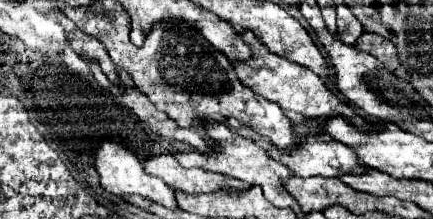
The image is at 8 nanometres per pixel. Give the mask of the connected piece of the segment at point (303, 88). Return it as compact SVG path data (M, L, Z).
M241 31L239 35L251 47L251 59L233 61L235 73L243 85L251 87L255 93L263 95L265 99L277 103L283 111L297 111L309 119L321 119L321 117L333 117L333 115L349 117L347 103L343 103L337 97L337 93L329 91L325 87L325 83L315 73L311 73L311 69L301 67L301 65L291 63L279 55L269 53L269 49L263 43L255 41L255 35L251 31Z

